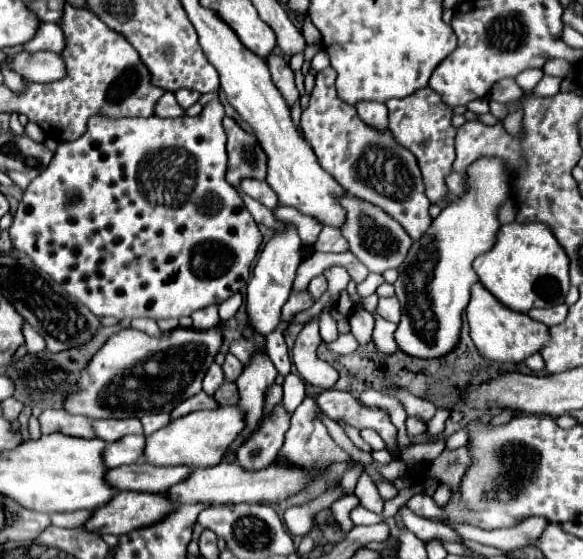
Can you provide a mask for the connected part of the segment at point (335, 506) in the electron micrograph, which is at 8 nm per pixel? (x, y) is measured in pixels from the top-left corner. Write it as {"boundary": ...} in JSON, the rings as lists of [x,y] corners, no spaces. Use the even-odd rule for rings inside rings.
{"boundary":[[[355,494],[345,496],[334,502],[331,506],[331,511],[340,525],[340,528],[345,534],[348,534],[354,526],[350,526],[350,512],[358,506],[358,498]]]}

